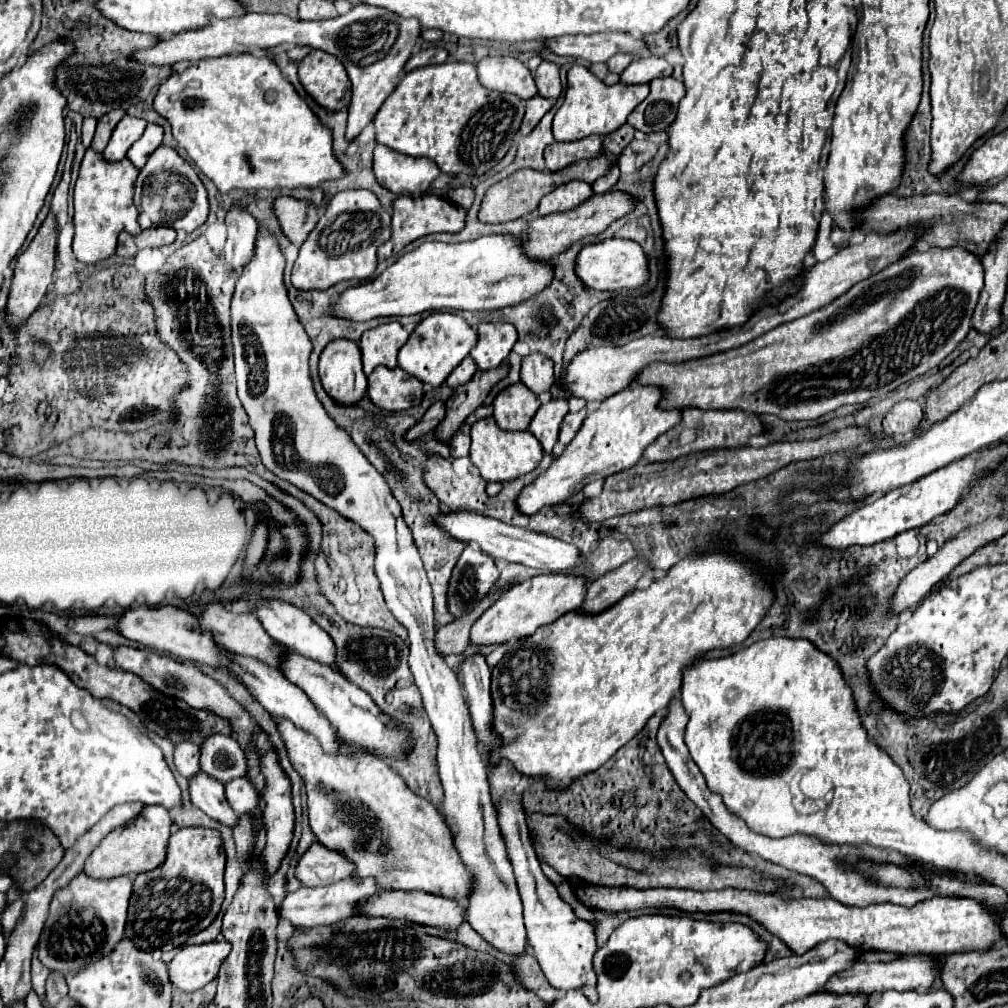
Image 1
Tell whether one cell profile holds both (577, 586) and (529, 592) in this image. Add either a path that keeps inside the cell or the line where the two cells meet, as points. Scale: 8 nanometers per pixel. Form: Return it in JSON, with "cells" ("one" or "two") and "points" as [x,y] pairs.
{"cells":"one","points":[[550,607]]}

